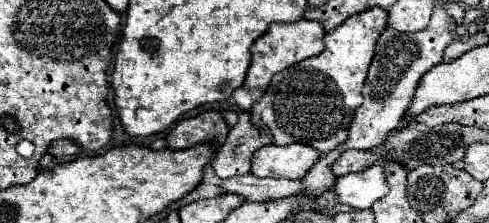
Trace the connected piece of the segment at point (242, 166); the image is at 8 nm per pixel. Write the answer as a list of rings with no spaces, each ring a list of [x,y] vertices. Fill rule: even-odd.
[[[242,113],[238,123],[230,129],[226,143],[220,147],[212,161],[212,169],[220,179],[230,179],[250,173],[250,159],[254,151],[272,143],[270,133],[258,133],[250,125],[250,115]]]

